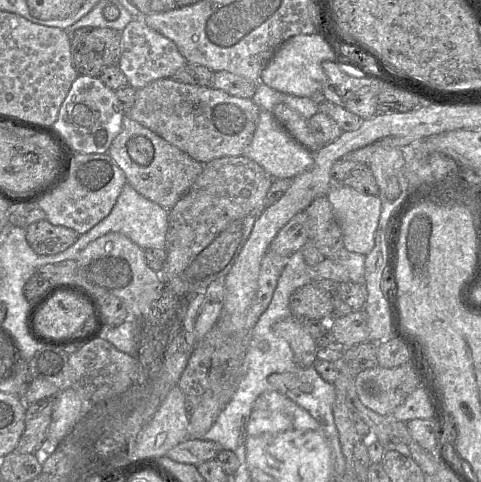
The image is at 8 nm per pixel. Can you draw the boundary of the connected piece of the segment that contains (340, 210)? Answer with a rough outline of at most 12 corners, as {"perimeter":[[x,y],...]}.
{"perimeter":[[343,184],[327,193],[344,248],[367,255],[382,204]]}

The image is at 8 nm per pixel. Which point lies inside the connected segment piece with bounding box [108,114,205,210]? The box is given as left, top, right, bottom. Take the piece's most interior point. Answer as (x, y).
(158, 170)

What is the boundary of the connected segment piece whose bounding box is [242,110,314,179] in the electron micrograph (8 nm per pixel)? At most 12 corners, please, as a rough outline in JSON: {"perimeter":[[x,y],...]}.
{"perimeter":[[260,110],[242,154],[274,179],[293,178],[314,163],[271,111]]}

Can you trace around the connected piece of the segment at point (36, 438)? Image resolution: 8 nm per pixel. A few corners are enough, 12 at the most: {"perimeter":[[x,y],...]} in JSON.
{"perimeter":[[55,397],[26,405],[15,450],[45,451]]}

